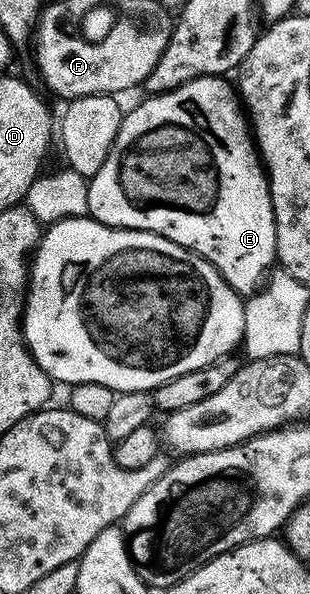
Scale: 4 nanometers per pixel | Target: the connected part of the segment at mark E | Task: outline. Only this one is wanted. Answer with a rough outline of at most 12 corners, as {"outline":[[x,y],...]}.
{"outline":[[236,86],[128,108],[88,214],[201,255],[240,295],[275,259]]}

